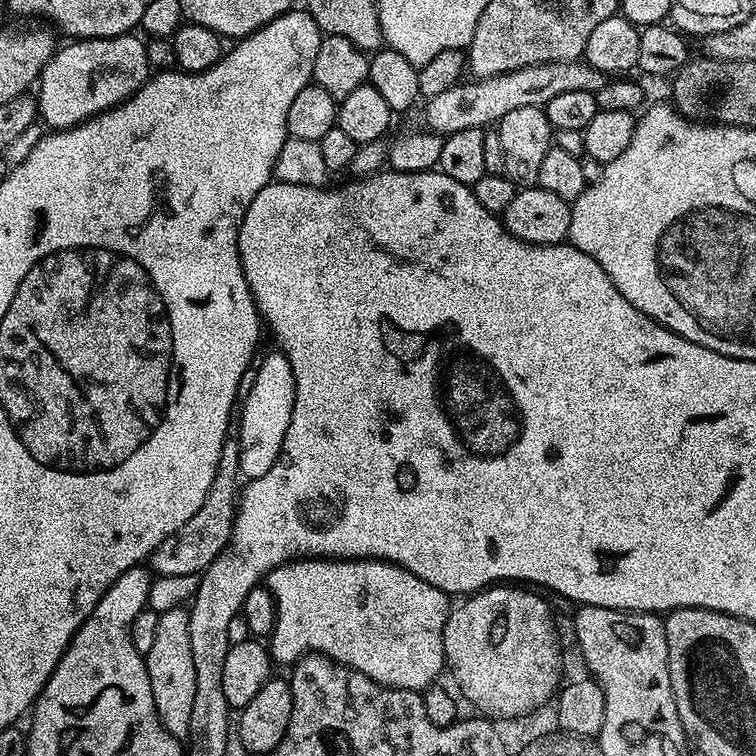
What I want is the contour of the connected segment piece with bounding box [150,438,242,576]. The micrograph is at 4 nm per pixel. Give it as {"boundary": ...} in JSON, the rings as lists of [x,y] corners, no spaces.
{"boundary":[[[236,438],[224,441],[220,461],[216,467],[216,477],[210,486],[208,496],[198,506],[198,514],[190,518],[153,550],[150,568],[156,576],[196,576],[218,558],[218,554],[232,537],[232,527],[238,507],[238,497],[242,487],[242,475],[239,470],[239,442]]]}

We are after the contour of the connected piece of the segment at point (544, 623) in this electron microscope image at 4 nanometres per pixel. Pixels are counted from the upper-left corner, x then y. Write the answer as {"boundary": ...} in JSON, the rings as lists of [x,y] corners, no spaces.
{"boundary":[[[489,586],[461,599],[464,601],[457,608],[455,605],[446,618],[444,659],[447,671],[452,671],[455,687],[463,686],[476,704],[498,716],[513,716],[540,704],[556,683],[556,666],[562,662],[560,644],[556,641],[552,612],[539,594],[524,586]]]}

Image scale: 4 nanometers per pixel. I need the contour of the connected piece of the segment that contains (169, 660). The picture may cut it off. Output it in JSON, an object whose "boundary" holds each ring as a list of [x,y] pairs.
{"boundary":[[[183,607],[166,610],[158,618],[158,631],[154,646],[146,654],[150,690],[154,694],[154,706],[162,726],[177,740],[188,739],[190,706],[194,706],[194,657],[190,655],[190,626]]]}

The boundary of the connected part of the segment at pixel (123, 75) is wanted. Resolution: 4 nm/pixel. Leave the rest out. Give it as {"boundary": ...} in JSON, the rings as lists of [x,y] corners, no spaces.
{"boundary":[[[121,37],[73,39],[68,45],[57,47],[40,72],[34,95],[38,116],[52,130],[72,128],[89,116],[105,112],[115,104],[129,100],[143,86],[150,75],[150,65],[144,54],[120,56]]]}

